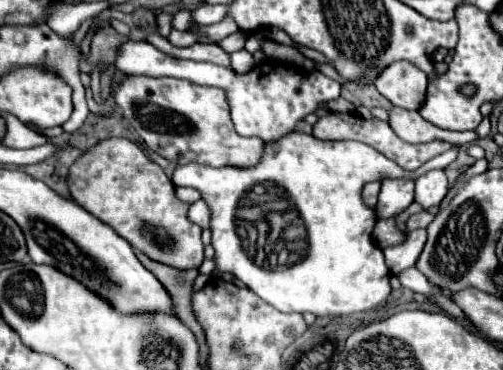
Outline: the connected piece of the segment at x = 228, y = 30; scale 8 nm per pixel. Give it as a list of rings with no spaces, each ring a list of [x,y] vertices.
[[[226,17],[226,19],[220,21],[220,23],[214,23],[214,25],[197,26],[198,29],[201,30],[202,35],[209,37],[209,39],[214,42],[219,42],[225,37],[238,31],[238,25],[236,25],[230,17]]]

